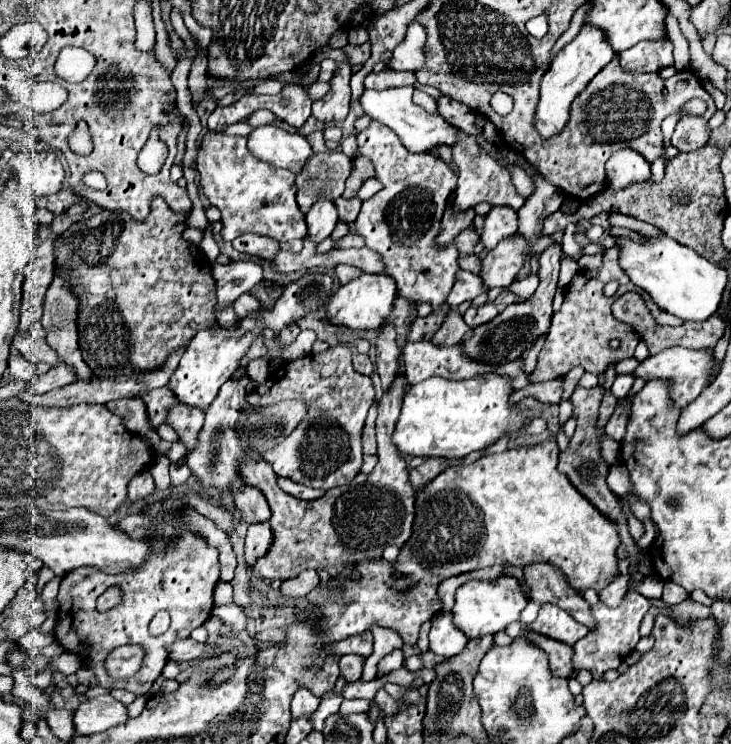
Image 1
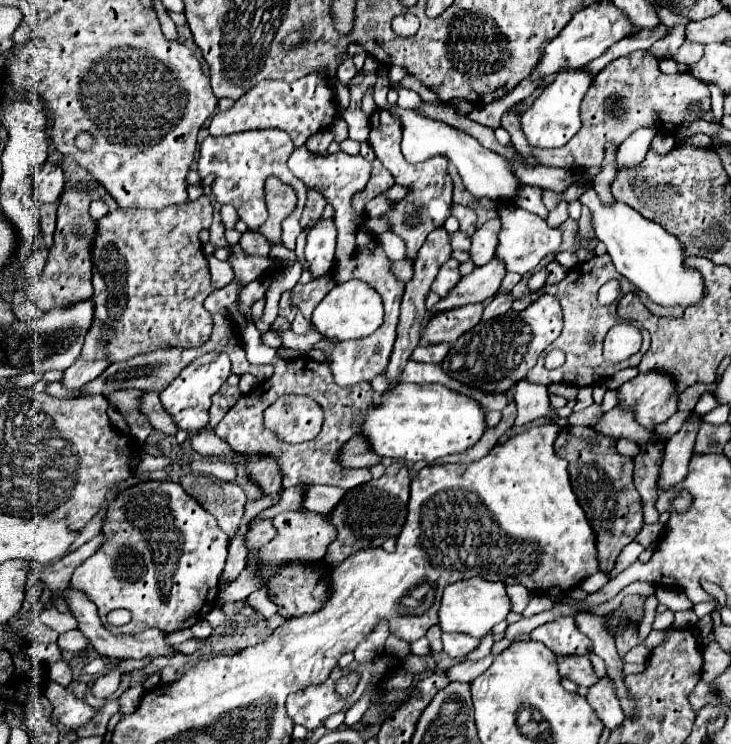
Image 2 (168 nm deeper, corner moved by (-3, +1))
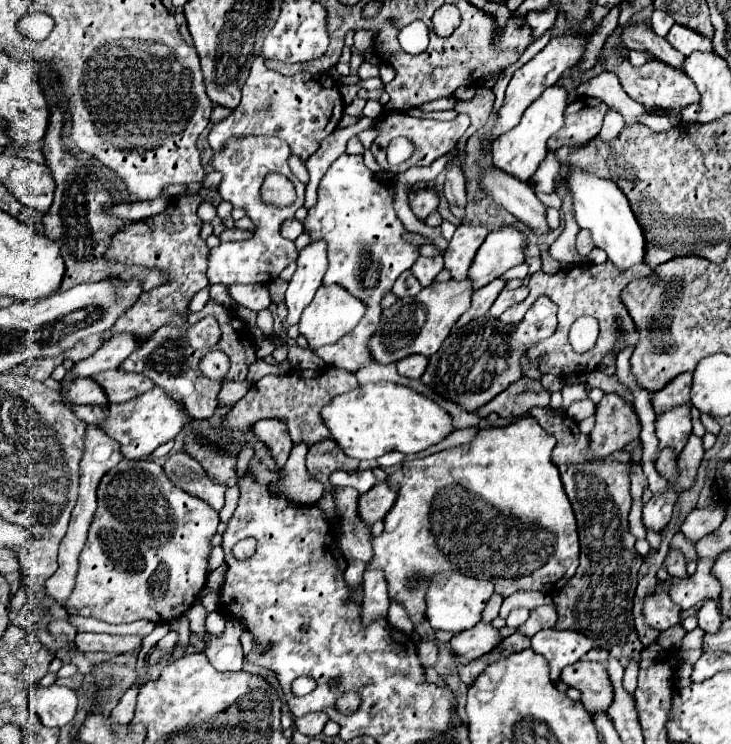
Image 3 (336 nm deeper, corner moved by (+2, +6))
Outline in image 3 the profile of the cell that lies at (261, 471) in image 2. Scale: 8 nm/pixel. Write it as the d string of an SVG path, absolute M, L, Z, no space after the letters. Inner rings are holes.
M262 419L252 427L252 433L268 447L276 465L286 463L292 449L292 441L288 439L288 429L284 427L284 423L280 423L278 419Z

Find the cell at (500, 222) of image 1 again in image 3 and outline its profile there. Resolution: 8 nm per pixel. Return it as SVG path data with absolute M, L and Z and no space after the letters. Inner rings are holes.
M460 225L444 253L446 269L450 269L452 279L466 279L468 269L474 261L476 251L484 243L488 229L484 225Z

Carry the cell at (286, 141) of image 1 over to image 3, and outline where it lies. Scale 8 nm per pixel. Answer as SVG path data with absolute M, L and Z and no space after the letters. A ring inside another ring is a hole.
M342 153L322 177L318 187L318 203L308 211L308 217L304 219L304 229L310 233L312 241L324 239L328 243L330 265L322 283L338 283L368 303L368 311L354 331L344 335L334 345L316 349L316 355L322 357L326 365L352 373L374 361L370 353L370 339L380 327L380 301L388 291L392 291L398 275L410 269L418 259L418 245L406 243L402 239L404 227L392 209L392 193L394 191L390 187L390 181L378 179L364 165L362 155Z

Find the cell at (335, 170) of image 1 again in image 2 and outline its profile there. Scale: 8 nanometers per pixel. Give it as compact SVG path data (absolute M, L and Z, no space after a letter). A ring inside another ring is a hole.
M309 188L307 204L305 204L305 210L303 210L303 216L301 216L301 228L307 228L307 224L309 224L309 222L319 220L319 218L321 218L321 212L323 212L323 208L325 208L325 206L327 206L325 198L323 198L317 190Z

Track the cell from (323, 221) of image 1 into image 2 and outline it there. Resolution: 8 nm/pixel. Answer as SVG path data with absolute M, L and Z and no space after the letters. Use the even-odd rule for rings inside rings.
M319 220L307 236L305 258L311 264L313 278L329 276L335 268L335 224L333 220Z

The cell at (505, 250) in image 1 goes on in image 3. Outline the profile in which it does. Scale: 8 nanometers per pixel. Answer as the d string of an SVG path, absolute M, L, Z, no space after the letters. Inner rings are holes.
M450 279L424 287L416 297L398 299L390 309L384 309L384 315L380 319L380 331L376 331L376 335L372 337L374 361L386 365L400 361L412 353L422 353L426 357L434 355L440 349L442 341L448 337L458 317L470 307L472 293L474 287L470 279Z

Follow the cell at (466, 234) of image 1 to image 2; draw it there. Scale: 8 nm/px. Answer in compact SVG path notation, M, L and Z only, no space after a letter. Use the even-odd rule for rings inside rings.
M453 206L453 216L459 220L461 224L461 232L465 232L467 236L471 236L475 232L475 222L477 222L477 216L475 216L475 210L469 208L469 206Z

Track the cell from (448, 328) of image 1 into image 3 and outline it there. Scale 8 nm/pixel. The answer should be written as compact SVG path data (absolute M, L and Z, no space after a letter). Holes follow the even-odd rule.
M408 355L408 357L400 359L400 361L396 361L396 367L398 367L400 375L418 379L428 367L428 357L424 357L424 355Z

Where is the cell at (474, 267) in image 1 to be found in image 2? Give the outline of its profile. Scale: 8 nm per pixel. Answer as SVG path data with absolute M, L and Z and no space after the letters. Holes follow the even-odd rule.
M459 230L459 232L451 234L451 246L453 246L455 250L469 250L471 240L469 240L469 236L465 236L465 234Z

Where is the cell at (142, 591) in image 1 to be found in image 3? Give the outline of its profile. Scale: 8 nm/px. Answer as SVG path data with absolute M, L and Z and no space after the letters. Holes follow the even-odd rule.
M130 459L120 461L118 467L108 471L100 481L98 509L88 533L88 543L80 553L76 587L66 609L114 625L138 619L170 623L182 617L206 587L212 537L216 535L218 523L218 513L208 507L208 503L174 487L160 465Z

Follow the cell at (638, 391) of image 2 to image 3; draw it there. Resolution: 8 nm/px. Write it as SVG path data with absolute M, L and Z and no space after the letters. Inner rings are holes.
M606 393L596 405L596 425L590 433L588 459L602 459L638 439L642 423L630 401L618 393Z

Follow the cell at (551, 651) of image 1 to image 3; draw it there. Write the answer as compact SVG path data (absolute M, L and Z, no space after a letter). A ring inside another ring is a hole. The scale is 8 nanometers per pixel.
M576 661L564 667L560 679L582 693L582 703L592 715L596 711L606 711L608 703L612 703L612 687L604 663Z

